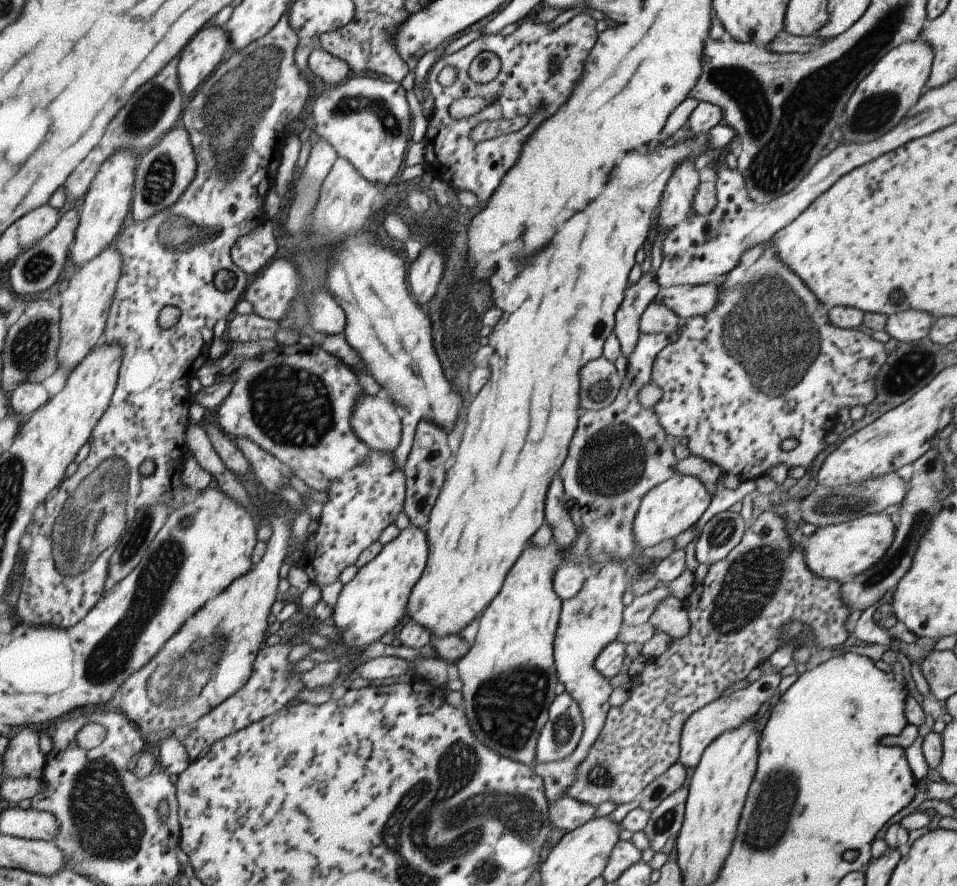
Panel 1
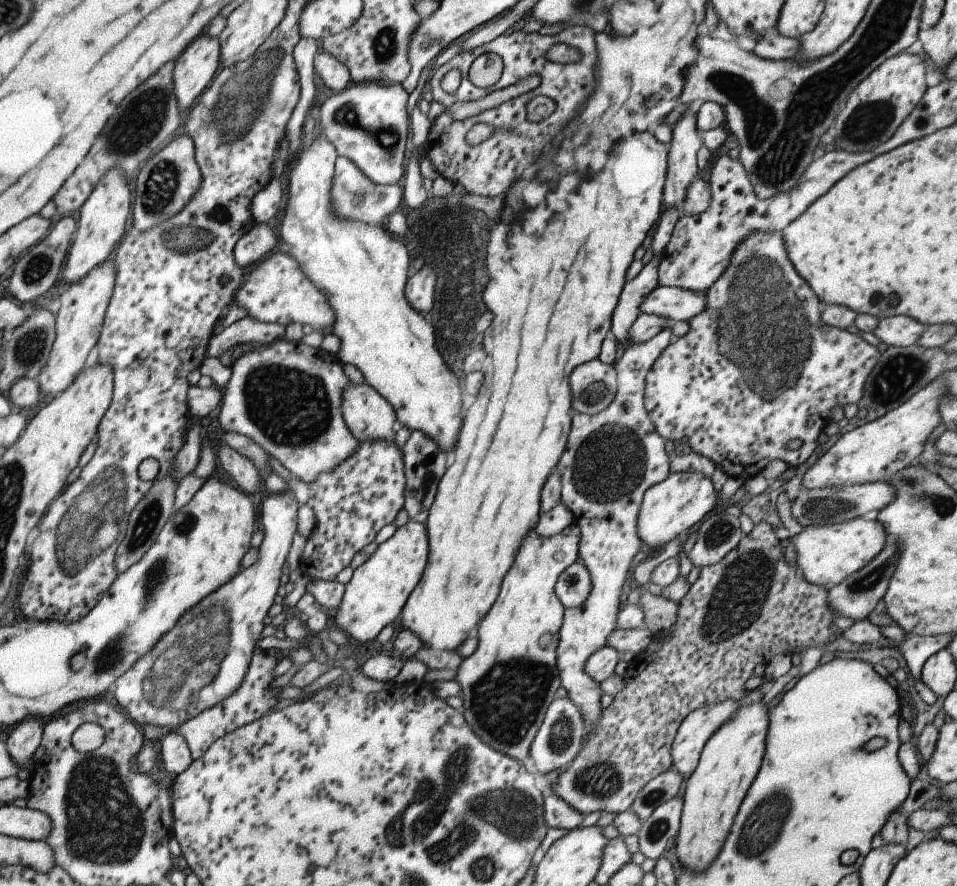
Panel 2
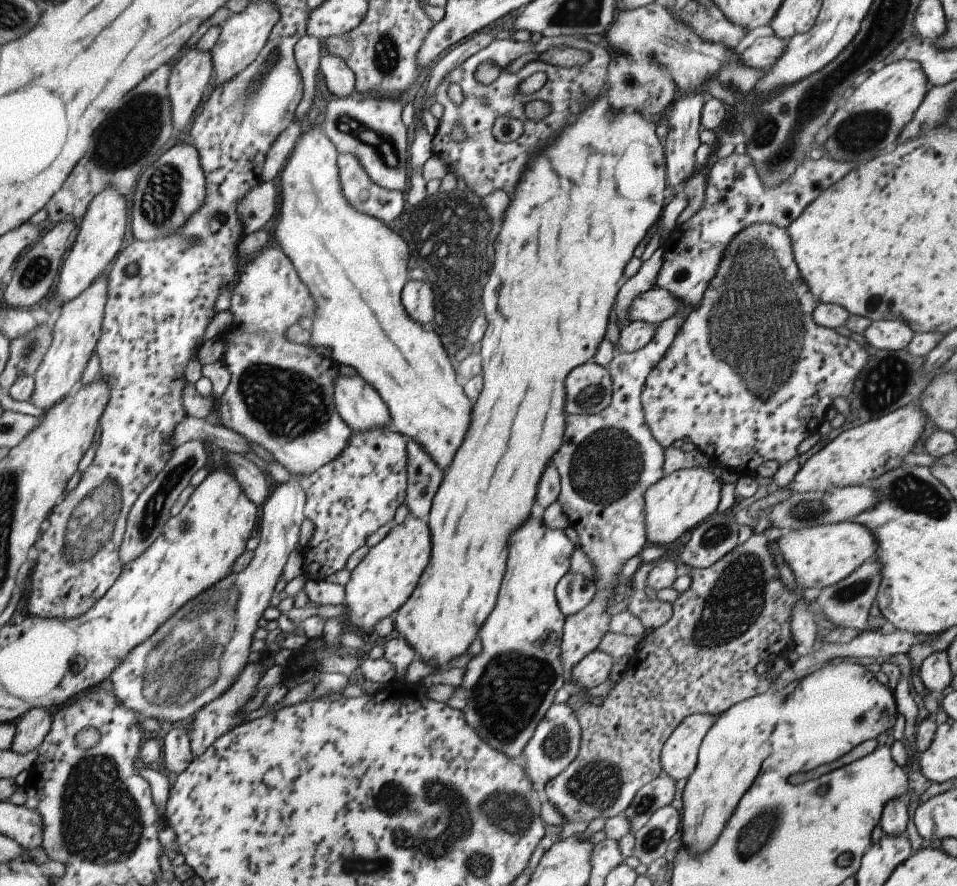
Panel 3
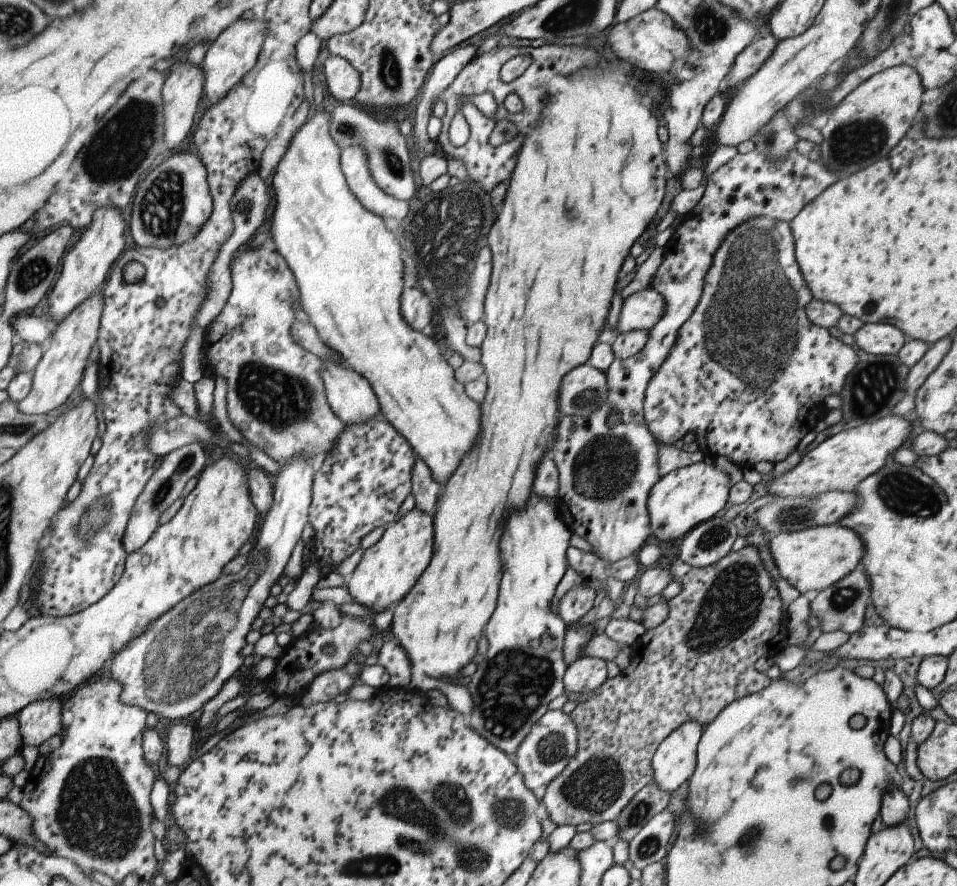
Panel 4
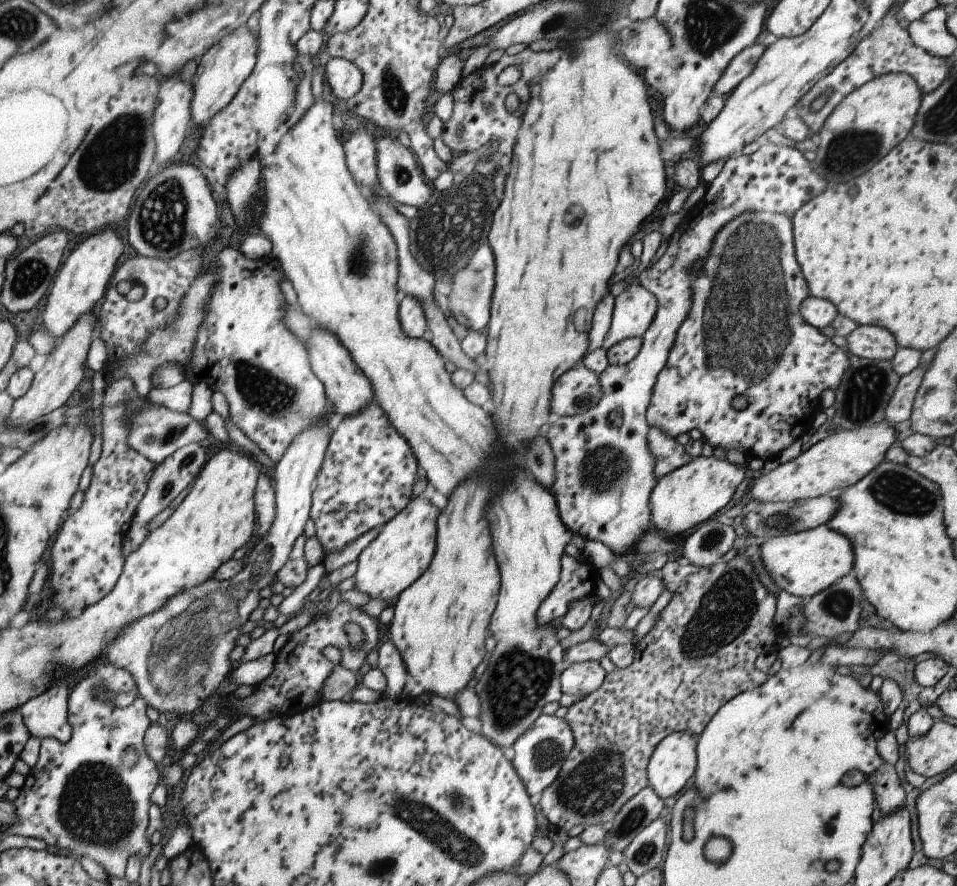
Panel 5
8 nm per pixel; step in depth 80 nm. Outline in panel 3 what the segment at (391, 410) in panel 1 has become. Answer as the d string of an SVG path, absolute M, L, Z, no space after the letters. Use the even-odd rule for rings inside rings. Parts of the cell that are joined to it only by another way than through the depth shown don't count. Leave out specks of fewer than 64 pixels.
M339 374L333 398L337 412L354 432L363 432L375 426L389 427L387 405L360 375L345 377Z

